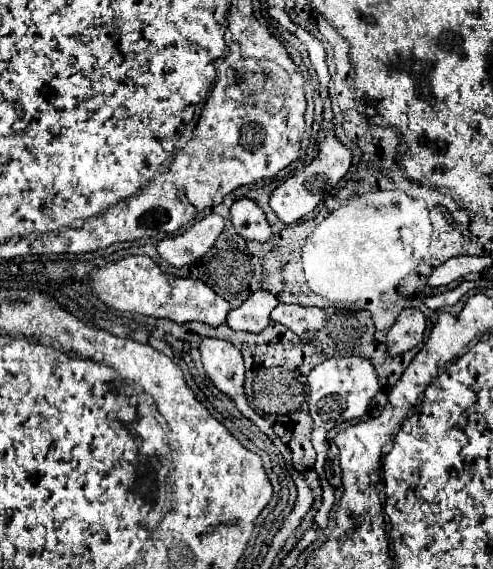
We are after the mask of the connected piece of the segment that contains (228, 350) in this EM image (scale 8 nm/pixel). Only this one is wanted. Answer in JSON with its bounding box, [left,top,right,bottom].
[199,338,275,440]

